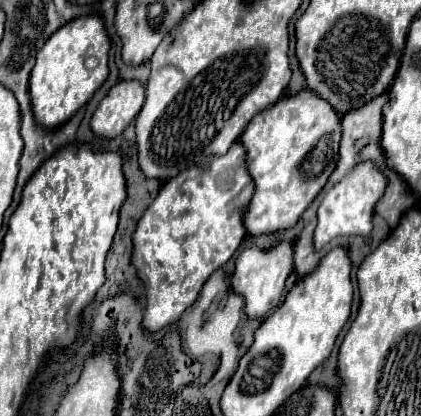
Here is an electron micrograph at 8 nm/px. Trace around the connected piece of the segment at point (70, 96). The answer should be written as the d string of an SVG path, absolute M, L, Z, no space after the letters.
M99 16L75 18L45 42L43 50L37 52L37 62L29 78L33 114L41 126L57 128L65 124L93 96L107 78L109 48L105 22Z

